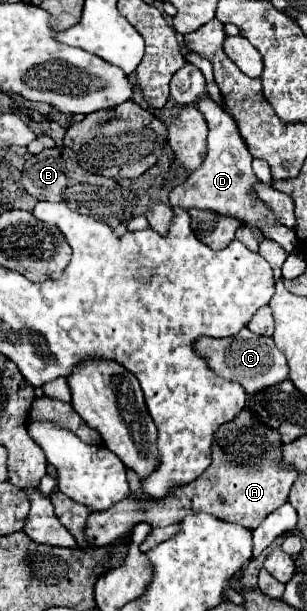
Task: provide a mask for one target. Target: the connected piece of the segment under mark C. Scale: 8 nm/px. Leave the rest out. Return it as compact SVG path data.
M248 329L240 331L236 337L226 337L226 339L212 339L212 337L198 337L194 341L194 351L208 363L208 367L228 379L236 381L244 387L248 395L258 393L260 389L272 387L288 379L288 363L284 353L274 345L272 337L260 337L254 333L248 333Z

